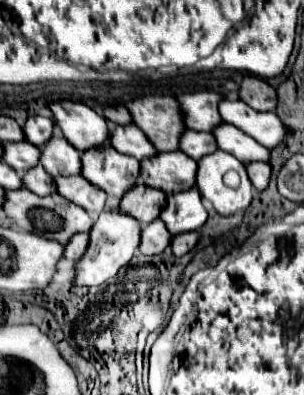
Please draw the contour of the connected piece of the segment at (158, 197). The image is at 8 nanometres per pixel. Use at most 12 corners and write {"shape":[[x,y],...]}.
{"shape":[[137,183],[125,193],[119,209],[151,223],[159,217],[167,195]]}

